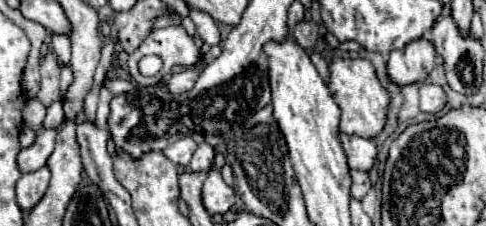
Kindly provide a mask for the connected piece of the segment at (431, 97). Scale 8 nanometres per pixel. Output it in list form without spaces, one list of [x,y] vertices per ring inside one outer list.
[[[424,83],[420,87],[420,109],[426,113],[438,113],[446,105],[446,95],[440,85]]]

